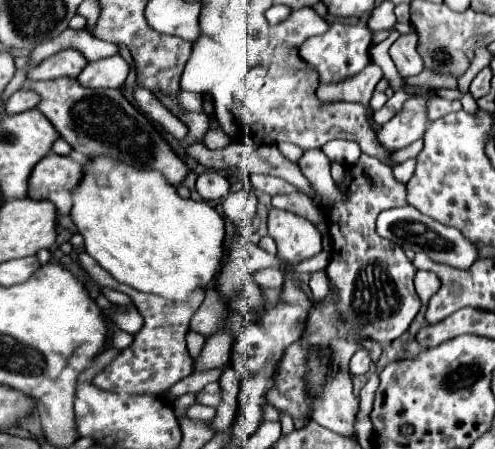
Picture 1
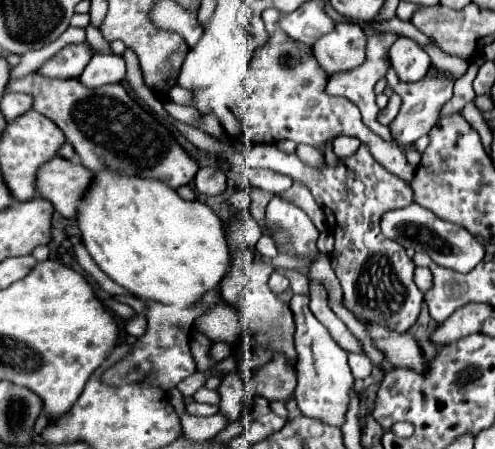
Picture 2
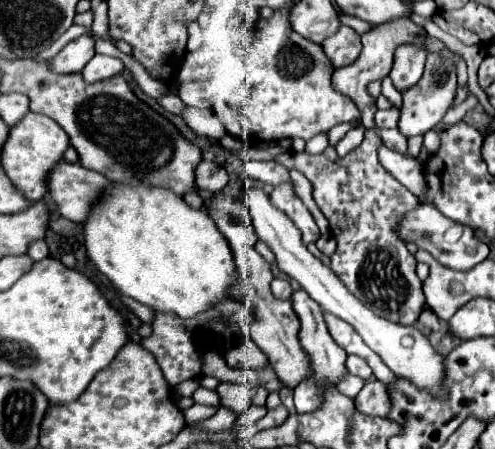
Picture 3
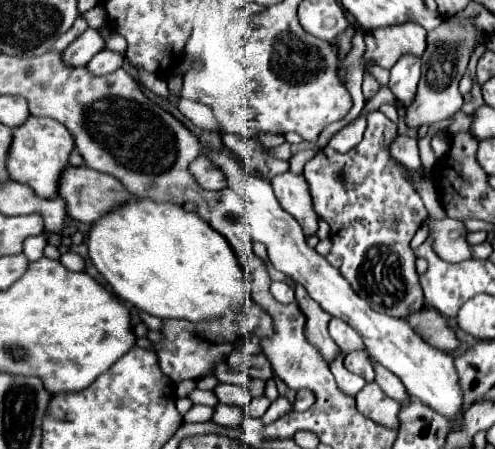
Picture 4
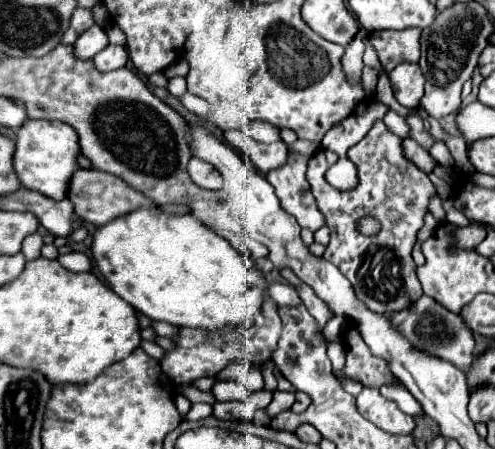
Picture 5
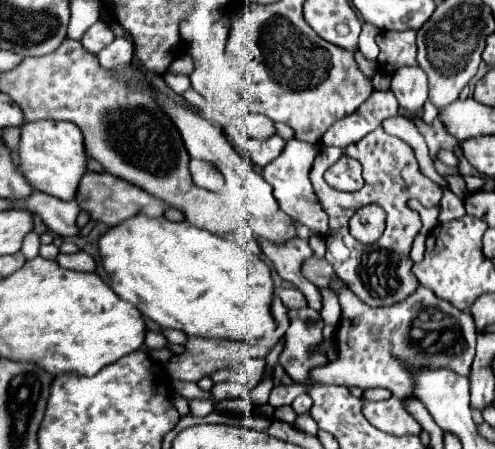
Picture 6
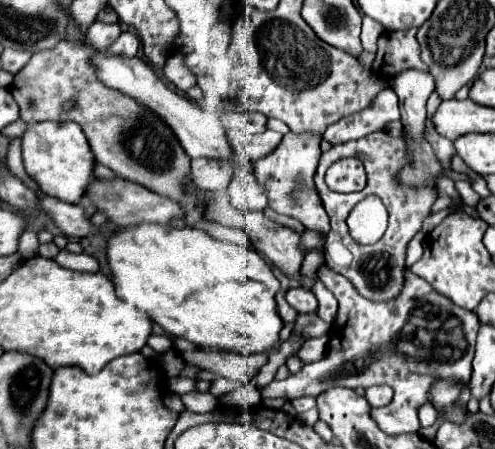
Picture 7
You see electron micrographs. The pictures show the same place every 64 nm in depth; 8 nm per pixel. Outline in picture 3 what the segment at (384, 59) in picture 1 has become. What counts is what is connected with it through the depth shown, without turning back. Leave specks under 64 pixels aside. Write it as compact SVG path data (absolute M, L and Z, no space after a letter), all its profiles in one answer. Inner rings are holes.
M428 52L424 76L418 80L418 84L416 84L416 88L412 88L412 92L404 92L404 104L400 110L398 130L406 138L428 132L452 108L454 98L456 98L456 88L458 88L458 84L456 84L456 60L454 58L442 58L438 52Z

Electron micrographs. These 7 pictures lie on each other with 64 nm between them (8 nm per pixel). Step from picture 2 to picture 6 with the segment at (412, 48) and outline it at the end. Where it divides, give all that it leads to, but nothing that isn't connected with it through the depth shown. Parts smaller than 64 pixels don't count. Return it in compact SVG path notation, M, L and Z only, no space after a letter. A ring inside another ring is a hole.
M420 66L398 68L392 76L390 90L398 98L400 108L412 112L412 116L418 116L420 108L428 100L428 76Z

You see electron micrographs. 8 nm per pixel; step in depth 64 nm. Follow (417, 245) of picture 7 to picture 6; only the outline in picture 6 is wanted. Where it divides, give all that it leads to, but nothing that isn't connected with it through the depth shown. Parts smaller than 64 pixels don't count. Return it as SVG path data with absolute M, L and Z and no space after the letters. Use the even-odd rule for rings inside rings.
M418 234L418 236L414 238L412 250L410 250L410 258L412 258L414 262L420 262L420 260L422 260L422 256L424 256L424 240L426 240L426 236L424 236L424 234Z

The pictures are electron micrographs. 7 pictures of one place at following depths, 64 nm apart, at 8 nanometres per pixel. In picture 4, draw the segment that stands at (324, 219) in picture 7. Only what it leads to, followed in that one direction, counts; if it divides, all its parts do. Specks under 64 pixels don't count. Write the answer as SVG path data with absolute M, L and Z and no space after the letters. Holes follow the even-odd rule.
M288 170L284 174L274 176L270 184L276 192L276 198L280 200L280 206L298 220L298 224L304 228L304 234L316 234L320 216L312 206L312 196L306 178Z

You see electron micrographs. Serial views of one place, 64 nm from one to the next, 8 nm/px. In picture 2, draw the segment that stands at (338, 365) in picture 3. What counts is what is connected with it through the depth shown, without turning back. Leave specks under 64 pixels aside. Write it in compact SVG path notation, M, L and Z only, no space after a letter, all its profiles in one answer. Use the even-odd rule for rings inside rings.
M294 294L290 300L296 322L296 352L298 352L298 386L296 386L296 404L302 414L320 418L328 424L344 424L344 414L348 410L348 390L354 384L354 378L348 368L348 354L332 340L330 332L316 320L310 310L310 296Z

